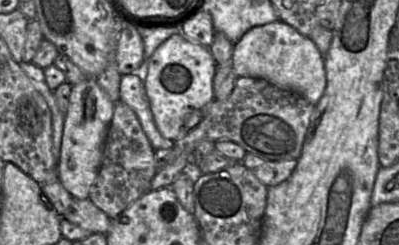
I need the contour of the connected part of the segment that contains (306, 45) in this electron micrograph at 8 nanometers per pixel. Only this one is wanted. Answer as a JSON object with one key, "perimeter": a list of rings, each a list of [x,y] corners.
{"perimeter":[[[281,20],[247,31],[234,45],[231,64],[237,77],[264,79],[280,89],[301,95],[314,106],[327,84],[324,58],[316,45]]]}

